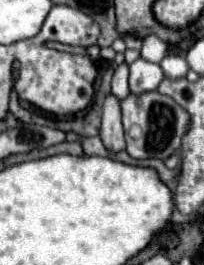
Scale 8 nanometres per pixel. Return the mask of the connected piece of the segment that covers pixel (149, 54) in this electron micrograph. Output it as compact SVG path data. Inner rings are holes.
M148 35L142 39L140 53L142 53L142 59L152 61L152 63L160 63L162 57L166 55L166 43L156 35Z

